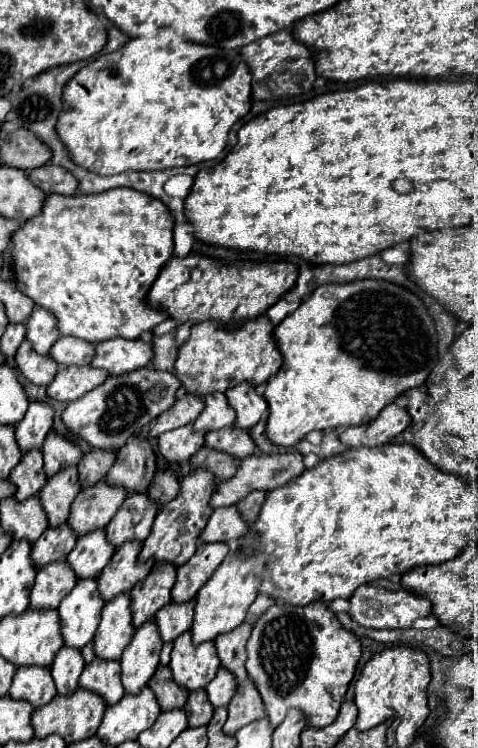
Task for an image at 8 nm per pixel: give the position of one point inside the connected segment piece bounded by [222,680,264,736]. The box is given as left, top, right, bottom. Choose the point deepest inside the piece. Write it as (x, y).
(245, 707)

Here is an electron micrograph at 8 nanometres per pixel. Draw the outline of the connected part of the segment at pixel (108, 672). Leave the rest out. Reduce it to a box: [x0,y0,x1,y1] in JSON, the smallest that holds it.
[78,658,124,704]

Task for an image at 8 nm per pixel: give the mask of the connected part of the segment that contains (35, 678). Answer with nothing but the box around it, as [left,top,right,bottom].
[10,668,56,708]

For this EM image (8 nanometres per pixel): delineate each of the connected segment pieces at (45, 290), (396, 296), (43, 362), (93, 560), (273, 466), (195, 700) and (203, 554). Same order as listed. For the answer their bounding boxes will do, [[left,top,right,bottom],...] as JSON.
[[12,188,174,344],[264,280,436,448],[14,342,58,386],[66,532,112,580],[210,452,304,508],[184,692,212,728],[172,542,228,604]]

